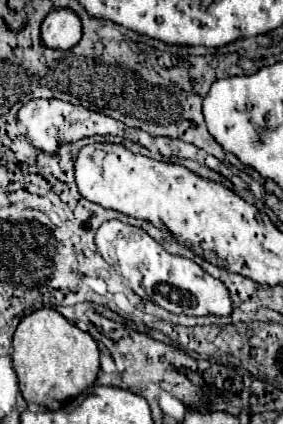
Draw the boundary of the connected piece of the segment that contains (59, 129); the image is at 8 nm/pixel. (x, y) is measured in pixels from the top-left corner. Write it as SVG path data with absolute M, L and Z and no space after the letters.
M31 99L31 101L27 101L17 111L17 121L19 121L19 125L25 127L25 135L27 135L29 143L47 155L55 155L63 143L75 143L75 141L91 137L91 135L119 135L119 137L131 139L135 143L139 141L139 145L141 145L141 137L137 139L137 129L125 127L121 121L115 121L107 115L101 115L101 113L95 113L85 107L77 107L73 103L59 101L59 99Z

